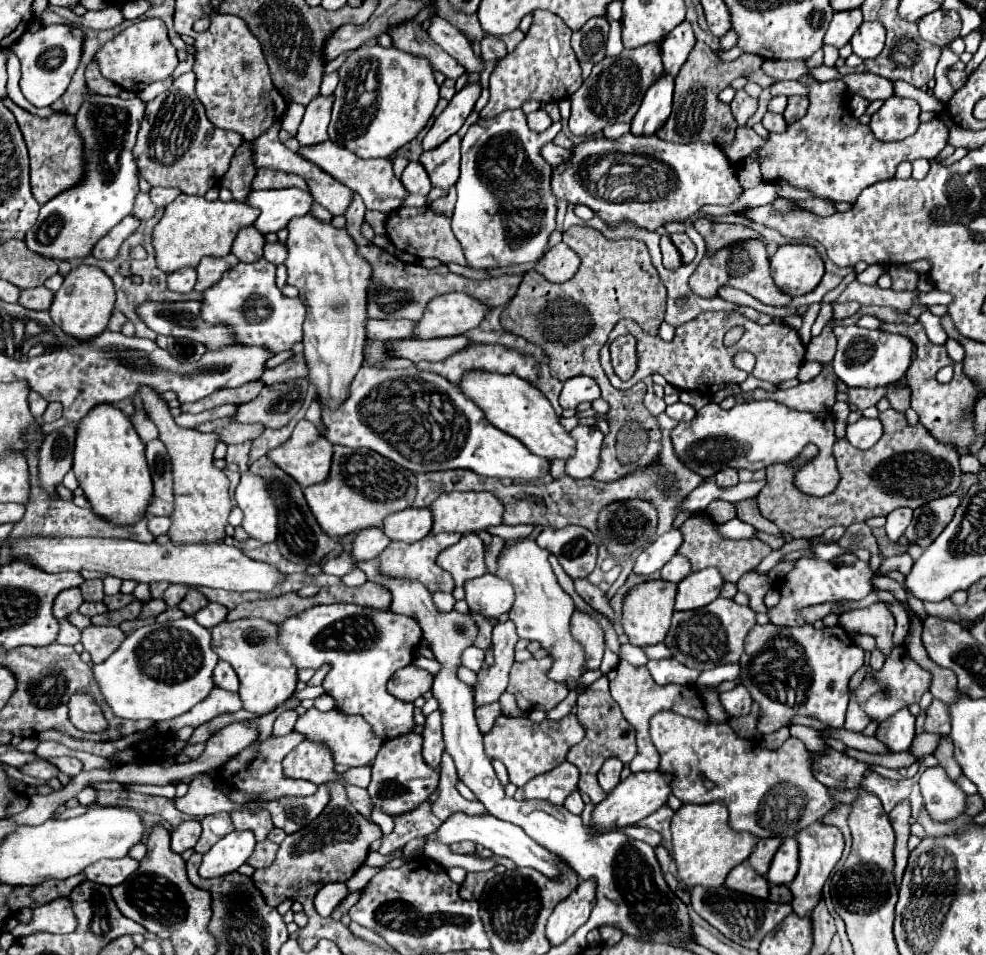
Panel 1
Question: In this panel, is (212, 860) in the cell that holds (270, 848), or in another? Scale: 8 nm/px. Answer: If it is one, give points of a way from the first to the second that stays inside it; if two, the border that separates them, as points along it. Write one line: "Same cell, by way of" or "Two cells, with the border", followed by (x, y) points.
Two cells, with the border (246, 863), (247, 859), (249, 859), (249, 857), (251, 857), (251, 855), (253, 854), (253, 851), (255, 850), (256, 844), (258, 842)

